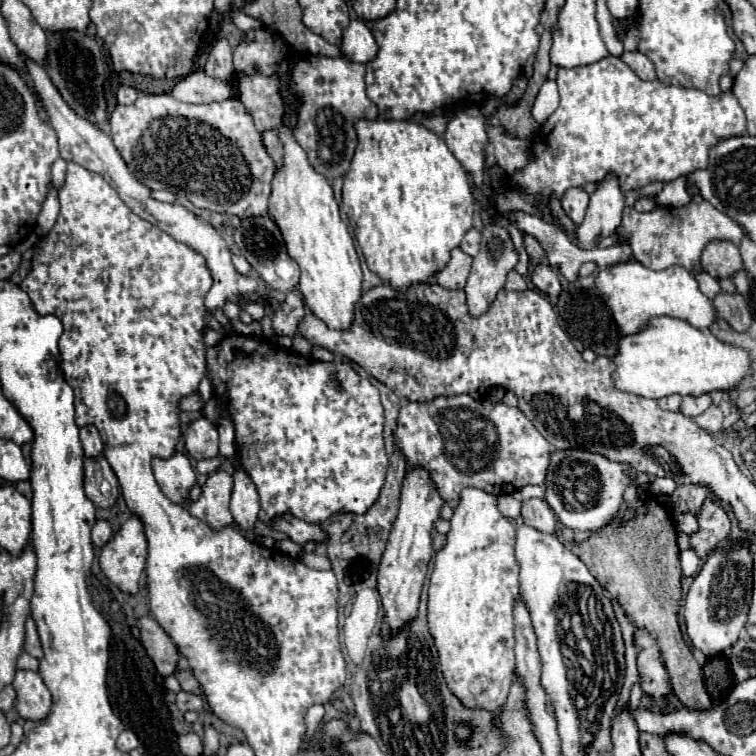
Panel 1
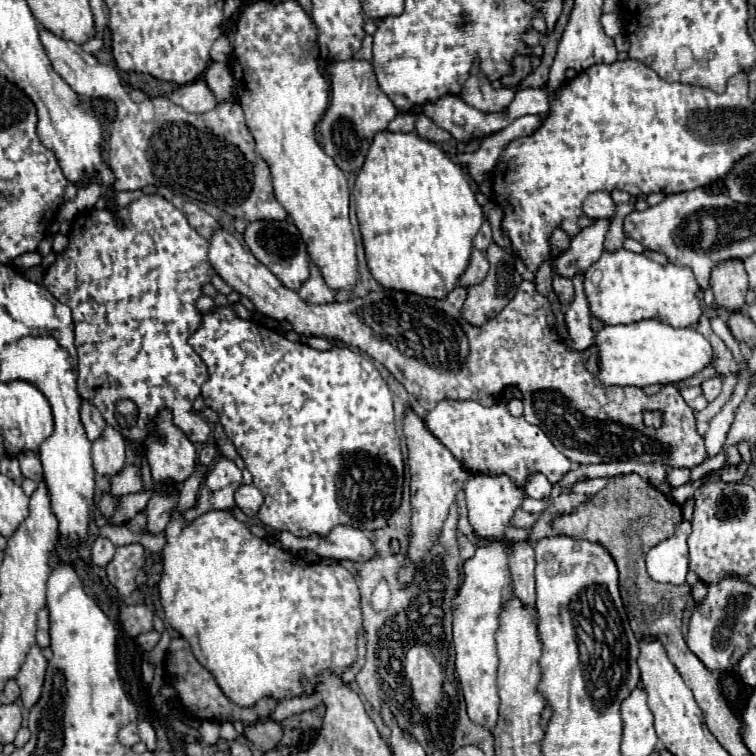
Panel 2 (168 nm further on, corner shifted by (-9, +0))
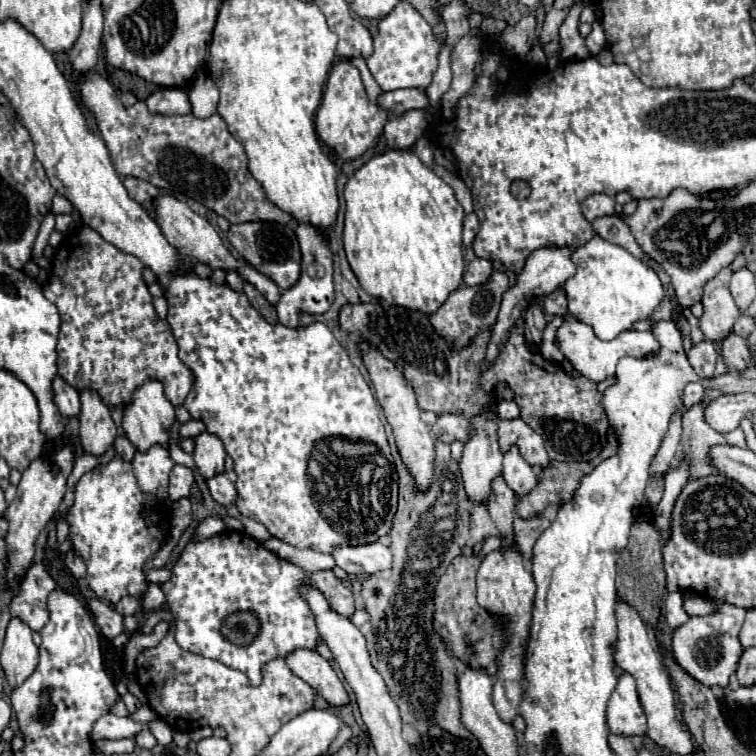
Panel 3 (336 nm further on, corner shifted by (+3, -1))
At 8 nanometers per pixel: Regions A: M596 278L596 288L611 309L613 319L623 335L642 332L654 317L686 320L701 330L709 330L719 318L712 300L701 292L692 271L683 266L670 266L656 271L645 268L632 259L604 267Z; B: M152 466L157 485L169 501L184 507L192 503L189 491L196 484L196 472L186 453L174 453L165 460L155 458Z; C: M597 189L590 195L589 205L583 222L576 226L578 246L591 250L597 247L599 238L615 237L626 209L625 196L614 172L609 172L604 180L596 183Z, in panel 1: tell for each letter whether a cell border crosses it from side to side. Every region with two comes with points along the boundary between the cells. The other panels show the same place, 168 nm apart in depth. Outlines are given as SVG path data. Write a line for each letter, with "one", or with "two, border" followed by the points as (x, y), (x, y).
A: one
B: one
C: one

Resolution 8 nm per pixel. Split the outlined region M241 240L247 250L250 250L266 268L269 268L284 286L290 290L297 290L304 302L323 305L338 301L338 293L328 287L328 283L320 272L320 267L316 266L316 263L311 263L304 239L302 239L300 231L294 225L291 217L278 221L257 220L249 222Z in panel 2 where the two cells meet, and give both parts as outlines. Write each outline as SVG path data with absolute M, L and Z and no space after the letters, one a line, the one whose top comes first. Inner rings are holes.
M291 217L278 221L257 220L249 222L241 240L247 250L250 250L254 257L262 262L266 268L269 268L280 279L280 282L290 290L298 291L302 283L310 277L311 259L307 246Z
M311 263L310 277L308 277L302 286L297 291L300 298L313 305L323 305L336 302L339 299L339 295L331 287L328 287L320 267L316 266L316 263Z

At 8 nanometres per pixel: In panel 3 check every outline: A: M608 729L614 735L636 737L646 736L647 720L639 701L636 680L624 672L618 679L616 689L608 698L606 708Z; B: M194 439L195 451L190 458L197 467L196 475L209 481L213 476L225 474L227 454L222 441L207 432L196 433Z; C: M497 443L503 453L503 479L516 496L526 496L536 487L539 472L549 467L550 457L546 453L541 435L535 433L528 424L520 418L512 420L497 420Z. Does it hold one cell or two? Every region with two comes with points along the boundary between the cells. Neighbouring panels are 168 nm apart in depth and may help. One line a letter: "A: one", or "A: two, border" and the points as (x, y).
A: one
B: one
C: two, border (503, 454), (514, 445), (522, 457), (538, 472)

